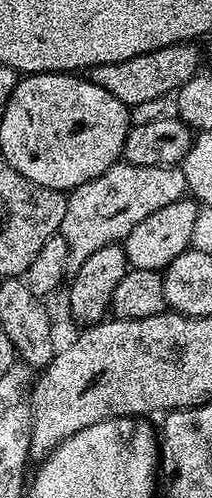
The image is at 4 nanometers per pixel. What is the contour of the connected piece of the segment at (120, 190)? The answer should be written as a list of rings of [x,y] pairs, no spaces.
[[[119,161],[100,177],[74,188],[66,195],[64,221],[60,234],[70,246],[70,262],[77,265],[88,261],[96,249],[104,245],[124,241],[144,217],[172,205],[187,194],[186,182],[181,166],[141,167]]]

